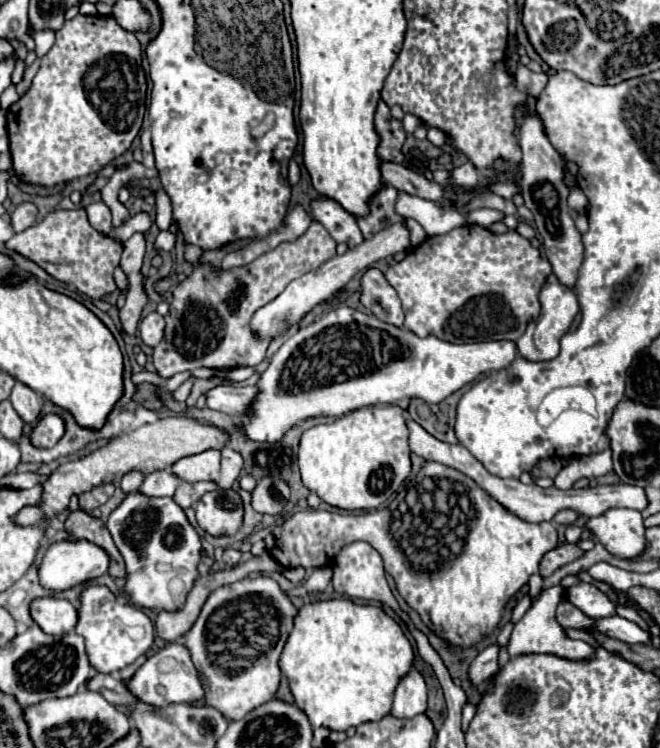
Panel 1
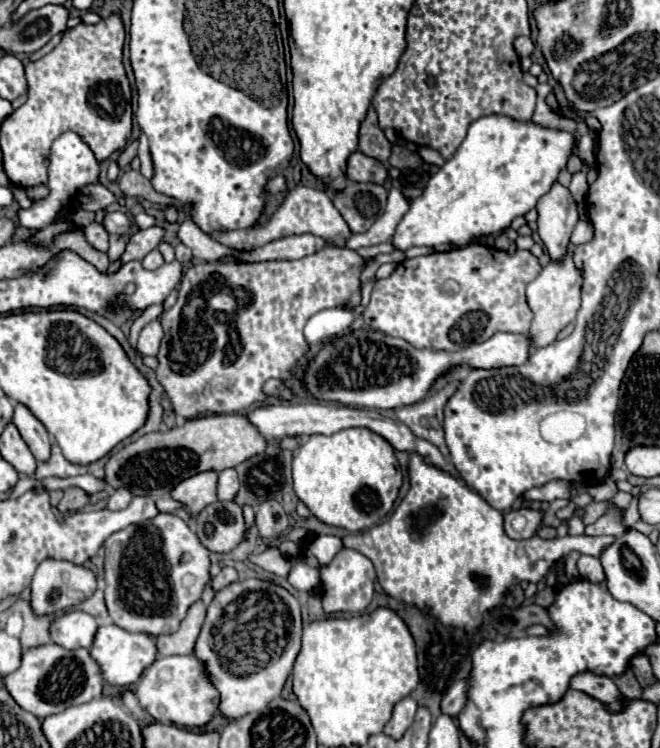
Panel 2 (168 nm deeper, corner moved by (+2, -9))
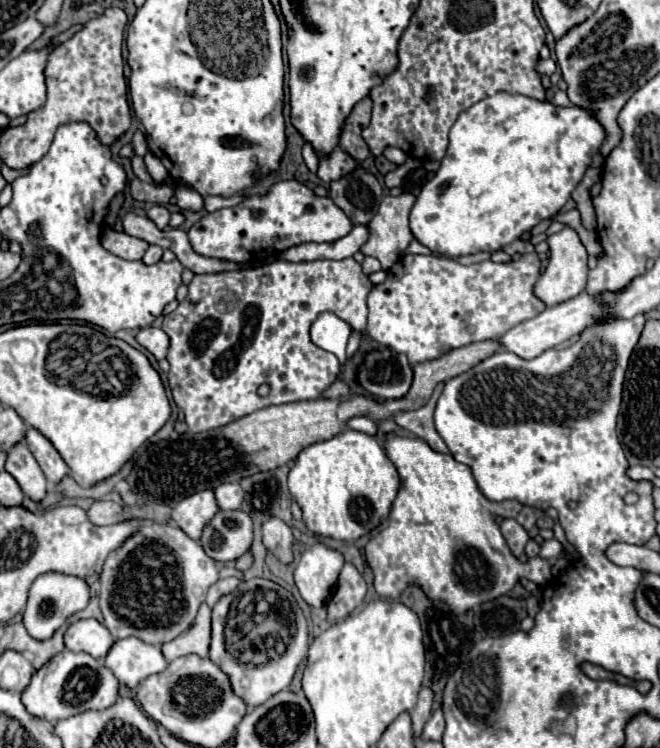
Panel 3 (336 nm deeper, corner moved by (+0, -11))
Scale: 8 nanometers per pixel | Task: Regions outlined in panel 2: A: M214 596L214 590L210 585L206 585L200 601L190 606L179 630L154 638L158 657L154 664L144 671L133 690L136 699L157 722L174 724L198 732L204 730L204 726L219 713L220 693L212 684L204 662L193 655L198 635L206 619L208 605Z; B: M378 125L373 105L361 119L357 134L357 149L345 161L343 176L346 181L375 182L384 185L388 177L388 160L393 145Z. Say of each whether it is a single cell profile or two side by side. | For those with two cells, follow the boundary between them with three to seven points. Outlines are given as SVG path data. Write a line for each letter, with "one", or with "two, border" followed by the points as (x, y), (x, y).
A: two, border (192, 654), (175, 655), (158, 656)
B: two, border (356, 149), (372, 157), (387, 166)

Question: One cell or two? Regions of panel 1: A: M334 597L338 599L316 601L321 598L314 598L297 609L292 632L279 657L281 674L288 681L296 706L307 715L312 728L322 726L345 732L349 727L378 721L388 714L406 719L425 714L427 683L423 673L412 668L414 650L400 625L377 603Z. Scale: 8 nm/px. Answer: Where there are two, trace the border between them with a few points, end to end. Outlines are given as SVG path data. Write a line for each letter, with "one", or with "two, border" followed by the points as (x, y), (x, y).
A: two, border (411, 667), (395, 687), (391, 713)

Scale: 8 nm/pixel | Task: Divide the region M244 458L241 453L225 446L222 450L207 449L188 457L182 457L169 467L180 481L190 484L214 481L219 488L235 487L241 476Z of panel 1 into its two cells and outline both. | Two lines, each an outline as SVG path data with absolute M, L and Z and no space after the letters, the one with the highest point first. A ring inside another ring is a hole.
M225 446L221 450L221 473L217 481L219 488L229 489L235 487L241 476L244 458L241 453Z
M207 449L202 453L182 457L169 467L169 471L179 477L180 481L190 484L200 481L217 482L221 473L221 450Z

